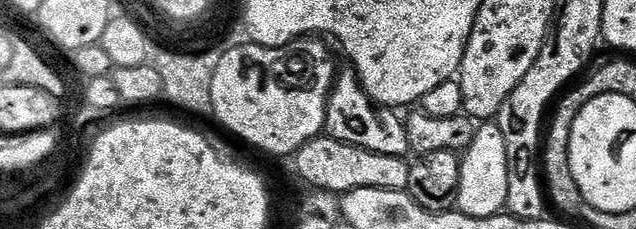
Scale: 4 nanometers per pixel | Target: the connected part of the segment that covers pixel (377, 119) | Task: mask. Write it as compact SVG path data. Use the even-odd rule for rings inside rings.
M354 67L340 71L335 86L327 98L326 135L349 146L361 146L361 150L373 150L373 154L389 154L389 158L406 157L411 152L409 134L404 117L398 111L384 108L369 98Z

